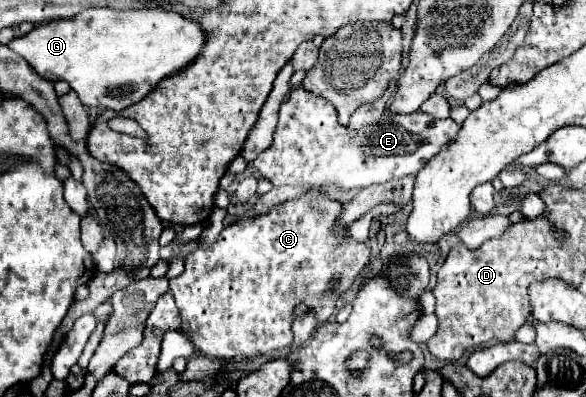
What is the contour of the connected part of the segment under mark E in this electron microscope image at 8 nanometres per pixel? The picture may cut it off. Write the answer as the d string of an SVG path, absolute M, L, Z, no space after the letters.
M303 86L293 88L287 96L287 100L281 104L279 110L279 126L273 138L273 144L261 152L255 160L257 170L261 176L269 178L273 186L339 186L343 190L351 188L367 188L371 184L381 184L391 178L401 178L407 174L417 174L435 154L439 154L447 144L451 144L453 136L457 136L459 126L451 120L437 120L429 118L429 114L417 112L417 114L393 114L393 118L379 118L361 130L351 130L349 124L341 124L337 118L335 106L311 92L307 92Z

